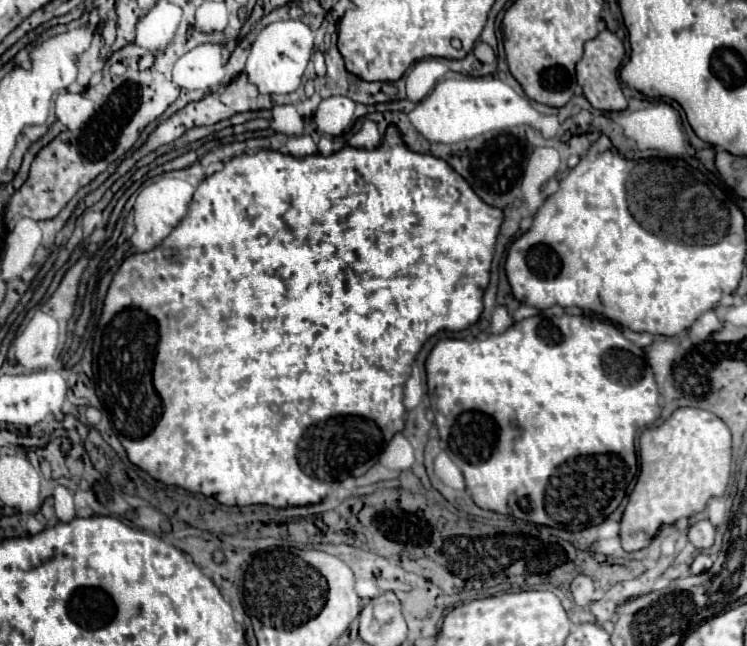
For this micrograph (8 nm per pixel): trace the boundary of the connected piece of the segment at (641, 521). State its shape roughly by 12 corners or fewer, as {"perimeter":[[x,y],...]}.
{"perimeter":[[681,407],[639,437],[625,551],[701,513],[731,475],[731,431]]}

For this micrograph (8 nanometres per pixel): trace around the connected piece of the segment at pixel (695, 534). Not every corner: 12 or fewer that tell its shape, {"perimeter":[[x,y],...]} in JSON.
{"perimeter":[[697,521],[689,529],[689,541],[697,549],[709,549],[715,527]]}

